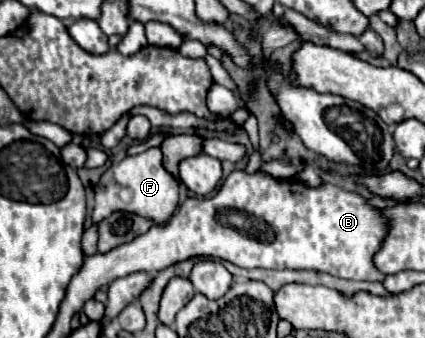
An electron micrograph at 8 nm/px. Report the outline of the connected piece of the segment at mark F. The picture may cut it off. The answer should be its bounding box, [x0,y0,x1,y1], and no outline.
[82,147,180,255]

